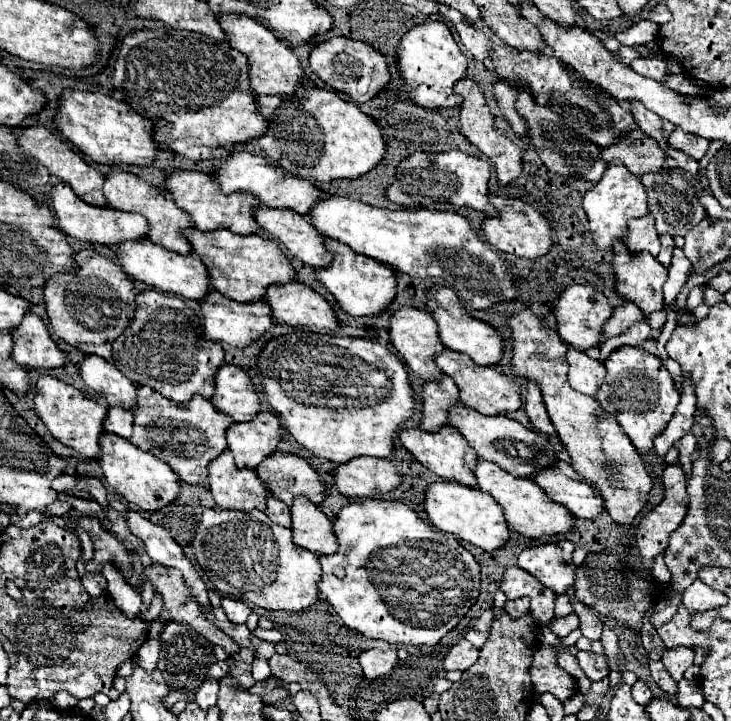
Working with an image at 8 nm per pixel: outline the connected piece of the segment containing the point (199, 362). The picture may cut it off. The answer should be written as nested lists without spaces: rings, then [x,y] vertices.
[[[155,289],[143,291],[137,295],[137,313],[133,323],[125,329],[119,339],[113,343],[113,365],[129,377],[137,385],[151,385],[155,391],[165,395],[167,399],[185,405],[195,393],[199,393],[205,399],[213,397],[215,391],[215,373],[225,363],[225,351],[221,343],[209,341],[203,335],[201,317],[197,311],[193,311],[181,297],[171,293],[159,293]]]

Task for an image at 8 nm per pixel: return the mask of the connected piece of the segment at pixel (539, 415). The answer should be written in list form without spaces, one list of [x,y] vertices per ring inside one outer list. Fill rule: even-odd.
[[[527,381],[527,401],[525,401],[525,411],[531,419],[531,423],[535,425],[535,429],[551,439],[557,437],[557,431],[553,429],[553,423],[547,415],[547,409],[545,409],[545,403],[543,403],[543,395],[541,395],[541,389],[535,381]]]

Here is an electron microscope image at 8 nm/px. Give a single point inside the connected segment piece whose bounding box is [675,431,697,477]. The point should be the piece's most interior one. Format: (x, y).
(687, 444)

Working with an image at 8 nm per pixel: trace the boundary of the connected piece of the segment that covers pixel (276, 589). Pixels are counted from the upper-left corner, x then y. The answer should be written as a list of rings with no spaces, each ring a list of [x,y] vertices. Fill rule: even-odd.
[[[219,507],[205,509],[205,513],[201,513],[189,541],[179,543],[179,545],[191,559],[195,559],[201,565],[195,569],[197,571],[201,569],[203,575],[215,587],[215,591],[223,597],[253,603],[263,609],[307,609],[319,601],[319,597],[317,597],[319,595],[317,583],[321,581],[319,559],[311,551],[293,545],[291,529],[271,523],[271,519],[263,511],[241,513],[241,511],[227,511],[227,509],[219,509]]]

